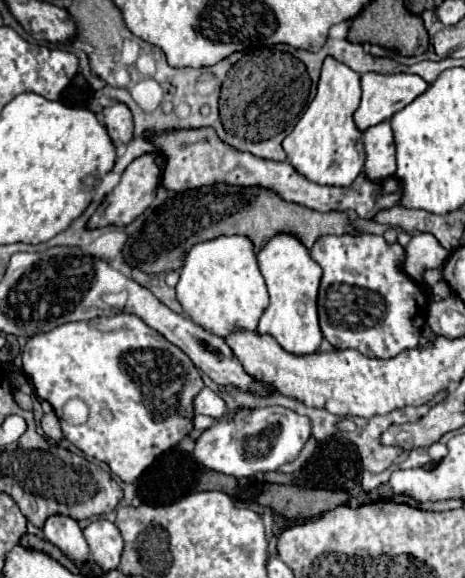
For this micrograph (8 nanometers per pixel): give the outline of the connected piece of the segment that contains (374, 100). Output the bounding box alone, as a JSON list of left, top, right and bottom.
[354,73,430,131]

